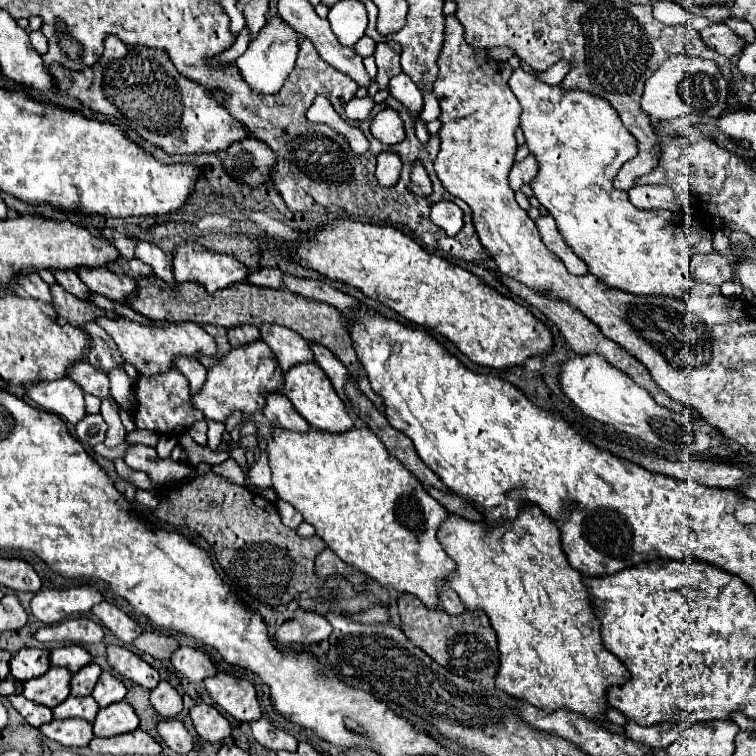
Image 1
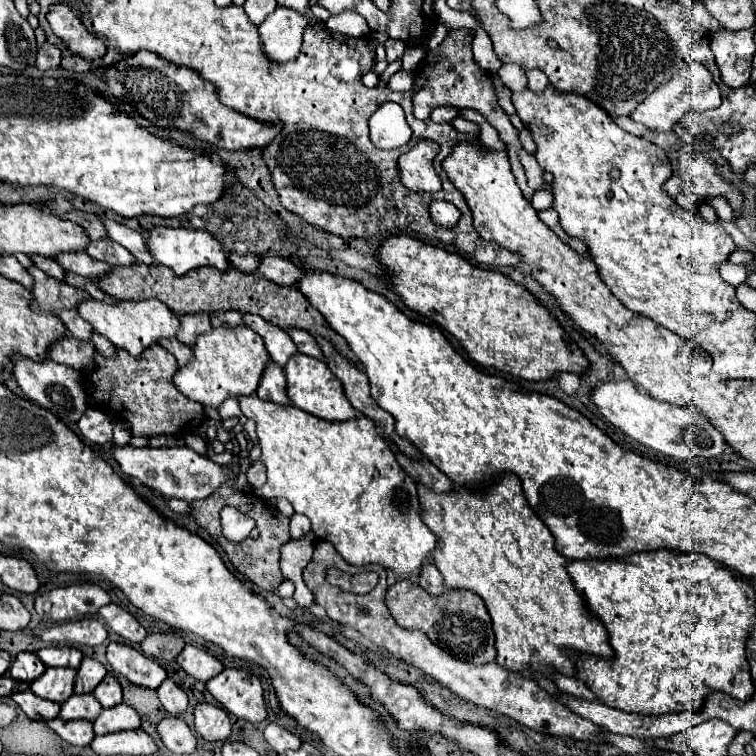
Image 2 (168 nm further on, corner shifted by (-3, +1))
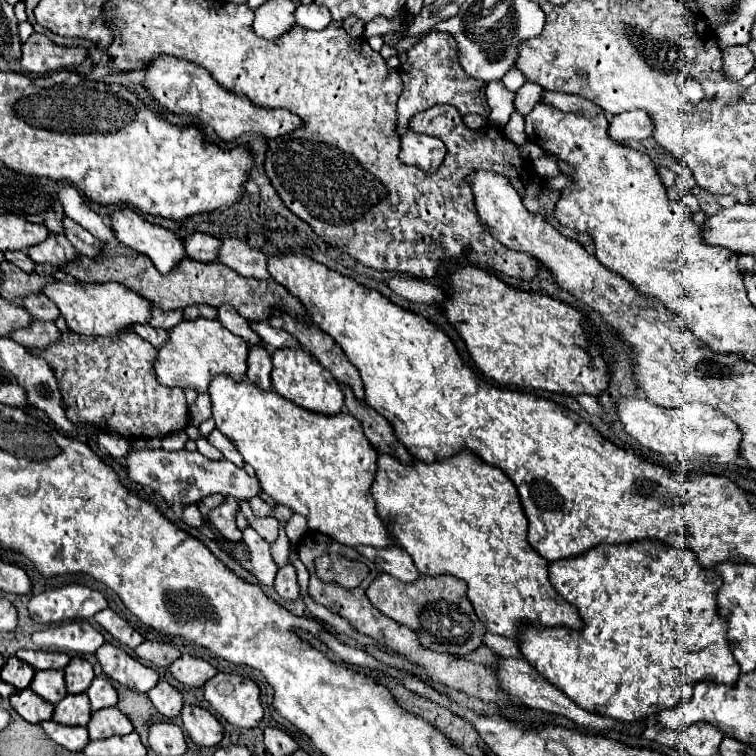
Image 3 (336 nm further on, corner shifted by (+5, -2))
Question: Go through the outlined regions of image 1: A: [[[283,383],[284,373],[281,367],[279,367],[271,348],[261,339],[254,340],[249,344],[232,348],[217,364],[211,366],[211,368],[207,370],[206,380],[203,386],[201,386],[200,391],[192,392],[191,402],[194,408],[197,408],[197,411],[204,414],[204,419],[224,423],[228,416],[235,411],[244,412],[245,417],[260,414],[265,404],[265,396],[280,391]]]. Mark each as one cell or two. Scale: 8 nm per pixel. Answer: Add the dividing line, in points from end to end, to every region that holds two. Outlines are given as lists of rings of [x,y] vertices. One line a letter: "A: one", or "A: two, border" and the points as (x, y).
A: one

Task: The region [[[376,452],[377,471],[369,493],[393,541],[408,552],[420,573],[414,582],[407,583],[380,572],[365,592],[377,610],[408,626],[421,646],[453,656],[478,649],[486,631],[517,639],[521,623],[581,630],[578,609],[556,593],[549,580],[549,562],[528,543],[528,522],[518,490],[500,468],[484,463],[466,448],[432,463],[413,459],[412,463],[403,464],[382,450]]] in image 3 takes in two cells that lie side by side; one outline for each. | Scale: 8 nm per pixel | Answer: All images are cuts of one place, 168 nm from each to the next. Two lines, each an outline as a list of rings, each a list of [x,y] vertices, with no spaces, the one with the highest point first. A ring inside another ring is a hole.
[[[466,448],[432,463],[413,459],[412,463],[403,464],[382,450],[376,452],[377,471],[369,493],[393,541],[408,552],[420,575],[449,574],[462,579],[467,586],[466,597],[491,634],[517,639],[521,623],[581,630],[578,609],[556,593],[549,580],[549,562],[528,543],[528,522],[518,490],[500,468],[484,463]]]
[[[380,572],[366,589],[366,596],[377,610],[392,620],[408,626],[421,644],[438,653],[464,656],[481,646],[487,631],[466,597],[467,586],[462,579],[446,574],[438,576],[420,575],[414,582],[402,582]]]

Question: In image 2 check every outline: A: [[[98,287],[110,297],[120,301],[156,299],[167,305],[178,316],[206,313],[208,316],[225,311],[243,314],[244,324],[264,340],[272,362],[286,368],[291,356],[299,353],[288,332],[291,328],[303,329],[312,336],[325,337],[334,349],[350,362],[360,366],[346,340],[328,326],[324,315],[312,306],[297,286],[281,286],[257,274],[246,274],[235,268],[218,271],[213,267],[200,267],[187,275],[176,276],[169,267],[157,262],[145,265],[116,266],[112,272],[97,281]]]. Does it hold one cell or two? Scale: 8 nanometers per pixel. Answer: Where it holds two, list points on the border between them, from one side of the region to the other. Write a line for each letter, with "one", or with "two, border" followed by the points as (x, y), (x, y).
A: two, border (243, 314), (247, 312), (257, 314), (268, 322), (280, 326), (287, 331)

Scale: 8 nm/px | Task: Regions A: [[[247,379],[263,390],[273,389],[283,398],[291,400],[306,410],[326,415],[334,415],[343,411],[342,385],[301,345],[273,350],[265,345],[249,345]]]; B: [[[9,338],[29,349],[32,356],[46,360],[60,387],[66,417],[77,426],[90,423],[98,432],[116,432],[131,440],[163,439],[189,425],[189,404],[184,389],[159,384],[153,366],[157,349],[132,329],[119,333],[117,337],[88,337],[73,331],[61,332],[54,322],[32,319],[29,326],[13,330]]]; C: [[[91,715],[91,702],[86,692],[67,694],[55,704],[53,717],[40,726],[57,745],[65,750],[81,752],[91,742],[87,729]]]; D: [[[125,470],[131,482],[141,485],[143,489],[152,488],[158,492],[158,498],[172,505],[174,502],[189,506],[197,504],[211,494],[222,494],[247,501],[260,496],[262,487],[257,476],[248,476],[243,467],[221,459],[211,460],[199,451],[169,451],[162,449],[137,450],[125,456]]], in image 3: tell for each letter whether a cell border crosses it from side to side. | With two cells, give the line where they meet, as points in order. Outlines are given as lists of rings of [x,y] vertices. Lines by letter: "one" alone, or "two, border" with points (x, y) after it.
A: two, border (272, 350), (270, 353), (272, 366), (270, 382), (273, 388)
B: two, border (60, 331), (58, 339), (51, 344), (43, 348), (29, 349)
C: two, border (50, 719), (64, 724), (83, 725), (86, 727)
D: one

